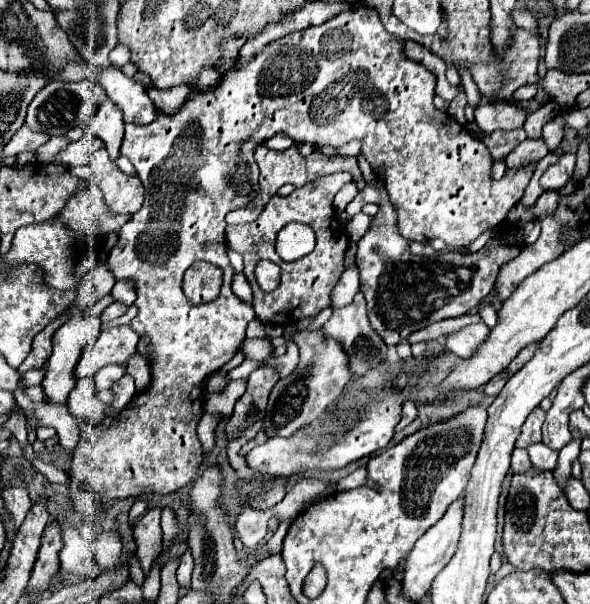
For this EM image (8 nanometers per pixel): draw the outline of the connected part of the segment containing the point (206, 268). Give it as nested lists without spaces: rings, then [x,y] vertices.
[[[198,261],[183,276],[183,294],[193,306],[207,304],[219,296],[221,268],[208,262]]]

